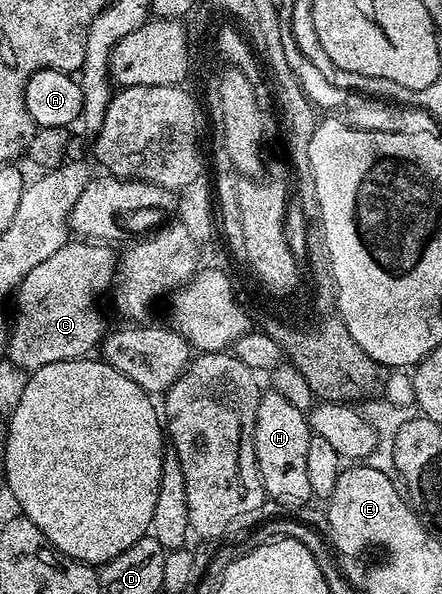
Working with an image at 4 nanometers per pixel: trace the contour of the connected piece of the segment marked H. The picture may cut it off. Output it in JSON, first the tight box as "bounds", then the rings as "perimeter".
{"bounds":[254,391,314,505],"perimeter":[[[271,391],[260,394],[254,423],[254,451],[265,494],[284,505],[300,505],[313,500],[310,479],[306,475],[306,450],[314,436],[308,428],[305,410],[294,407],[290,399]]]}

